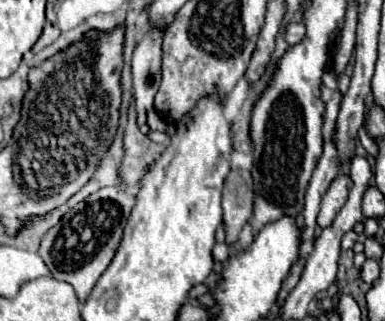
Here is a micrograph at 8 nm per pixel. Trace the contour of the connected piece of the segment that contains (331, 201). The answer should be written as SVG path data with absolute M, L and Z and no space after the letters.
M339 175L331 187L327 189L327 193L321 197L321 209L319 209L319 215L317 215L317 225L323 229L323 227L329 227L339 209L345 205L347 201L347 195L349 195L349 189L351 189L351 177L349 175Z

